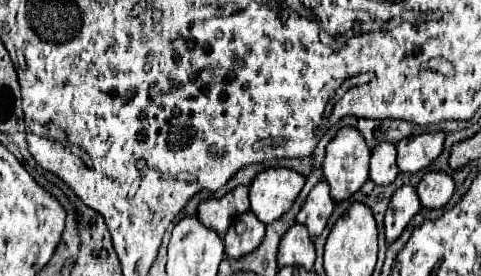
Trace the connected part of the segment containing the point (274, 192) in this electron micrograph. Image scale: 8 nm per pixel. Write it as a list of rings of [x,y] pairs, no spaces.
[[[265,169],[253,179],[249,187],[251,211],[265,225],[273,223],[291,209],[303,185],[305,177],[293,169]]]

